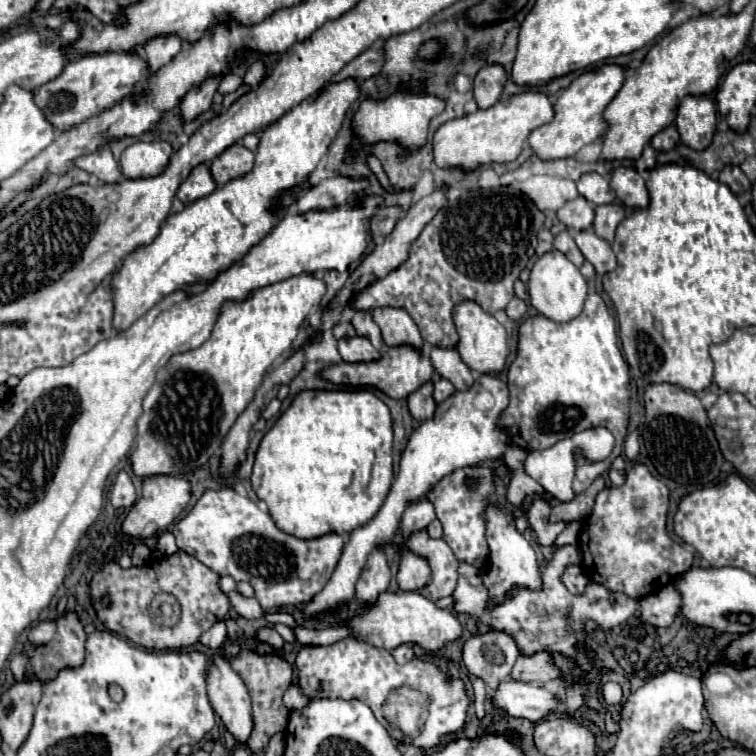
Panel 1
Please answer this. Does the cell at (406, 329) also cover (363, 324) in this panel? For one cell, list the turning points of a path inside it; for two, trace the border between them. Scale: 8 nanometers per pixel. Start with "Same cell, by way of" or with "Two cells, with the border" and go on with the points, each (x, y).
Two cells, with the border (371, 310), (374, 322), (380, 327), (382, 340), (384, 341), (384, 348)

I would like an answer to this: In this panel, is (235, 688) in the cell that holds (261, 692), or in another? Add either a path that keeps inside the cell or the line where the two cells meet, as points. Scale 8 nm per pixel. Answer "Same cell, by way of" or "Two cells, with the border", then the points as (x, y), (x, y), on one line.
Two cells, with the border (230, 663), (230, 666), (240, 675), (240, 678), (244, 679), (244, 684), (246, 684), (251, 694), (252, 710), (255, 718), (254, 730), (252, 731)

